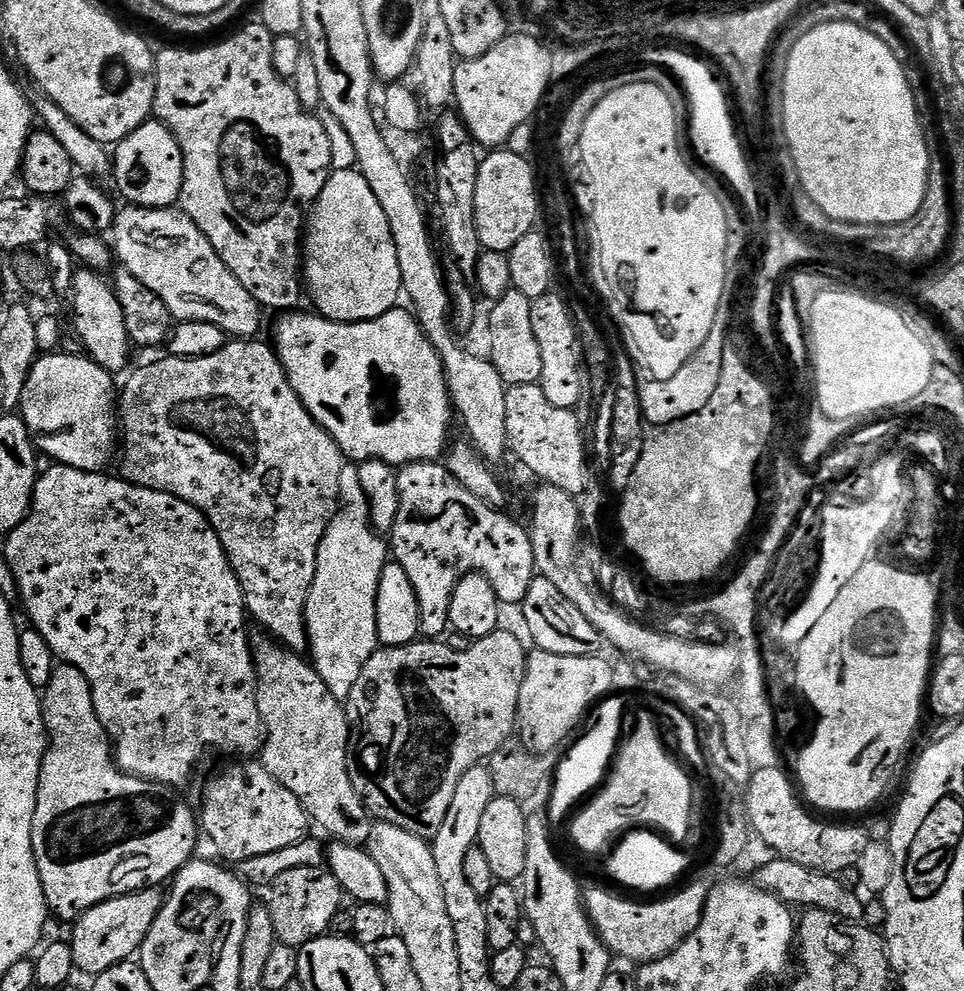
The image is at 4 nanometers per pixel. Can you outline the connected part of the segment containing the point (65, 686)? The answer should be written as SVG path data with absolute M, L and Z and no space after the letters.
M57 663L54 674L50 678L48 687L43 689L42 703L44 706L44 725L48 727L48 753L44 756L44 765L40 775L38 786L38 798L36 799L36 813L32 823L32 849L38 866L38 874L42 882L44 897L48 903L53 917L61 916L69 922L75 921L84 912L91 908L113 900L115 896L125 896L131 892L141 892L144 888L154 888L171 881L176 873L193 859L196 848L196 832L198 834L198 816L184 800L179 800L177 793L169 788L167 784L156 784L153 780L143 780L137 776L130 776L127 772L121 772L116 766L114 759L114 745L99 721L95 713L94 698L91 694L90 682L83 676L82 670L65 663Z

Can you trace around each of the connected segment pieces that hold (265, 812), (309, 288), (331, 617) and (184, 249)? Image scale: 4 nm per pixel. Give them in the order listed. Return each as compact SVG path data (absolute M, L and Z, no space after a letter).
M258 760L247 761L244 766L234 766L214 777L206 786L204 804L200 809L200 826L208 834L223 861L239 864L261 854L270 854L285 846L297 844L307 837L310 821L305 808L296 795L291 794Z
M355 167L350 169L338 169L329 176L326 186L322 186L322 194L318 194L316 203L312 205L306 216L306 235L302 240L302 276L306 281L306 292L312 295L316 303L315 311L328 320L337 320L343 324L353 324L363 320L376 320L382 314L386 314L391 308L397 307L402 300L402 271L399 270L398 250L395 248L394 238L391 234L390 222L386 220L386 213L382 210L378 198L374 198L374 190L370 190L370 182Z
M352 466L345 467L340 487L340 508L334 514L334 518L320 543L318 566L304 611L308 627L311 663L314 665L316 673L322 678L322 682L326 682L330 694L334 694L342 702L347 701L364 667L381 647L378 638L378 622L376 621L376 599L378 598L378 582L382 578L382 570L389 563L390 548L385 537L372 527L370 506L362 488L359 471Z
M127 205L117 211L113 224L112 244L119 263L144 286L154 291L162 302L166 303L175 321L206 321L218 326L229 337L249 339L255 337L262 324L264 310L248 290L236 278L220 258L217 251L210 245L210 240L202 234L197 224L183 209L173 206L170 208L142 208Z

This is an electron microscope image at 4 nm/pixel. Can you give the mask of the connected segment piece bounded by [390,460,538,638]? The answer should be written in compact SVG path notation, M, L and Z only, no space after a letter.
M423 460L401 467L398 472L398 490L400 510L398 522L390 533L390 548L395 563L400 564L406 574L410 574L410 586L414 586L414 594L418 594L421 637L440 638L449 631L448 615L456 583L471 572L481 572L483 576L494 578L500 602L523 605L538 575L534 546L525 525L523 528L518 521L511 520L507 511L491 508L486 502L474 498L474 494L470 494L462 482L455 480L447 466L440 462Z

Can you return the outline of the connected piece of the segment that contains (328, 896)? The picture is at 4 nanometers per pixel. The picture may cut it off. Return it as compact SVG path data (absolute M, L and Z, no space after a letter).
M327 867L286 870L286 874L281 874L278 882L272 884L270 895L276 939L297 950L306 942L325 935L331 929L334 918L345 907L346 901L344 887Z

